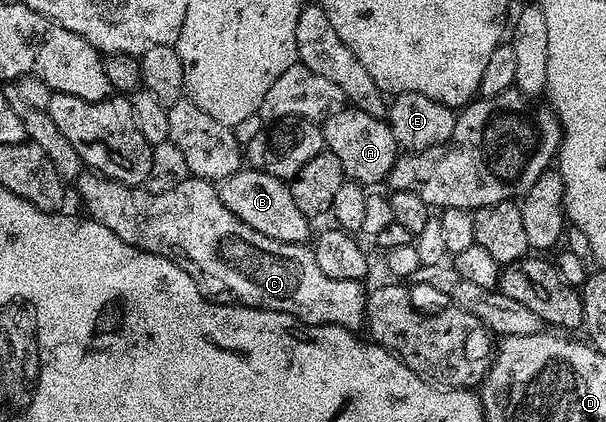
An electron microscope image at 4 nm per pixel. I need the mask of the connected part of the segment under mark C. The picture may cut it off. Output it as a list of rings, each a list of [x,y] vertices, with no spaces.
[[[82,172],[74,189],[88,209],[87,217],[110,228],[118,240],[177,262],[205,296],[286,312],[307,326],[341,326],[356,332],[365,325],[369,291],[364,290],[363,281],[334,280],[318,268],[307,245],[286,244],[254,232],[222,204],[219,189],[205,178],[190,176],[178,188],[155,194],[143,186],[115,182],[105,174]]]

